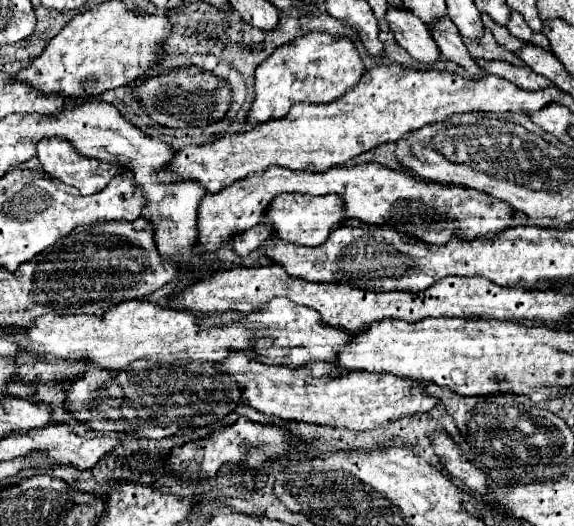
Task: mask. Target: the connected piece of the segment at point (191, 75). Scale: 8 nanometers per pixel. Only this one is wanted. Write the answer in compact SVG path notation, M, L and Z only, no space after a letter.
M198 67L172 69L154 77L148 77L132 91L134 99L140 101L144 113L158 125L164 127L208 127L226 119L226 113L232 103L230 85Z

